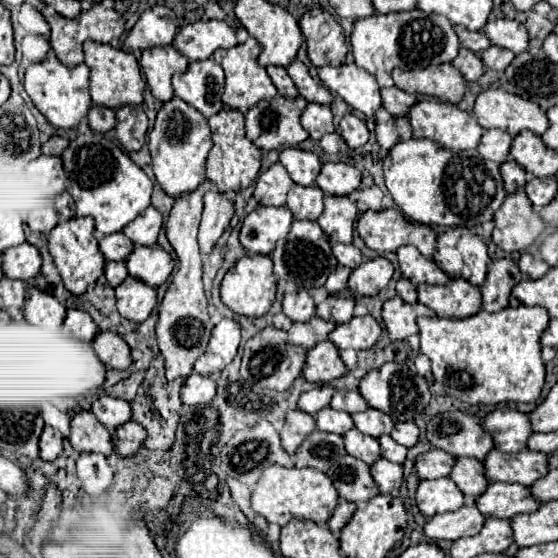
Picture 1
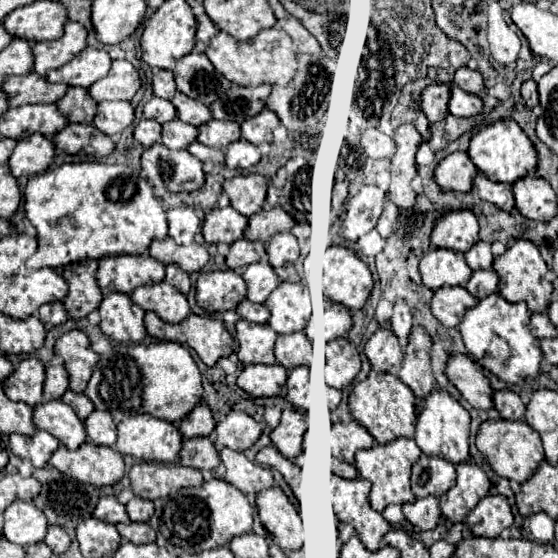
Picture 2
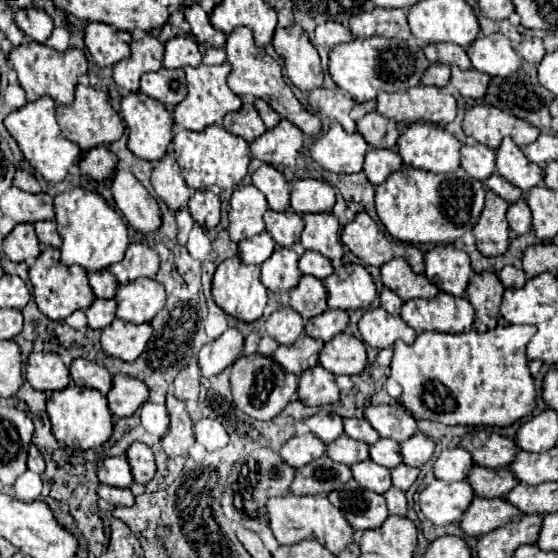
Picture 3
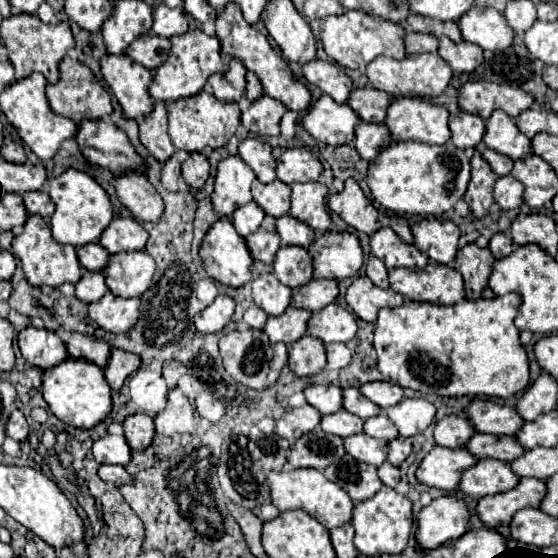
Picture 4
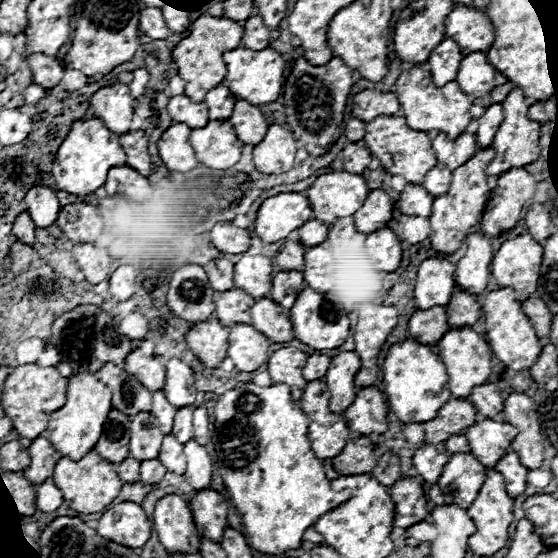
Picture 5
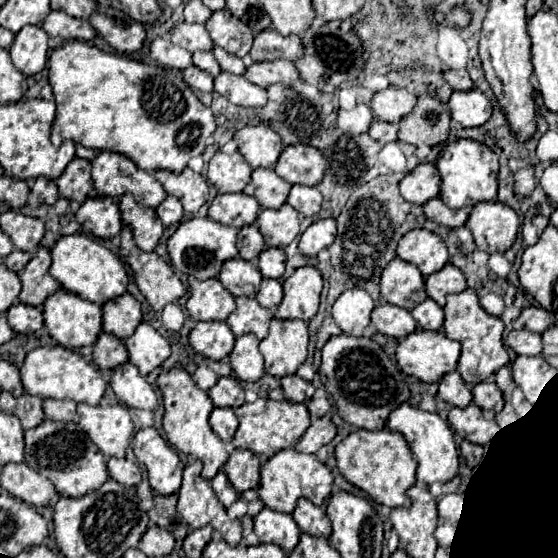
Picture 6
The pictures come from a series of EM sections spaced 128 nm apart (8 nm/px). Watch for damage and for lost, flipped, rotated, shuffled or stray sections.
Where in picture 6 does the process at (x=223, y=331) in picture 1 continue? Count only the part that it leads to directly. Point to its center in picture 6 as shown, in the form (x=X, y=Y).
(x=320, y=234)

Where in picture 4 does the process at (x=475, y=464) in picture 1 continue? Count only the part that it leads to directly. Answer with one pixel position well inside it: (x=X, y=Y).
(x=506, y=449)

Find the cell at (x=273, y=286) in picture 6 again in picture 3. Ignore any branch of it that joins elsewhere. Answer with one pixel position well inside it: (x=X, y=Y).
(x=256, y=249)

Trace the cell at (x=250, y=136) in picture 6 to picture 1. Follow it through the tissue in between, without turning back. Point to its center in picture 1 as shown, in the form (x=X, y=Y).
(x=324, y=364)

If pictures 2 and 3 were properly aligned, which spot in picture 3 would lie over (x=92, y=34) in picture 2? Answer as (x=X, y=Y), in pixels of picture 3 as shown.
(x=461, y=556)

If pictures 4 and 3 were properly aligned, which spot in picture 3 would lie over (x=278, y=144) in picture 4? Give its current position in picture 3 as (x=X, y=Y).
(x=291, y=173)

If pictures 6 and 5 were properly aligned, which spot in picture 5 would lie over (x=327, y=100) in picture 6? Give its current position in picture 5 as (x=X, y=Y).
(x=129, y=322)

